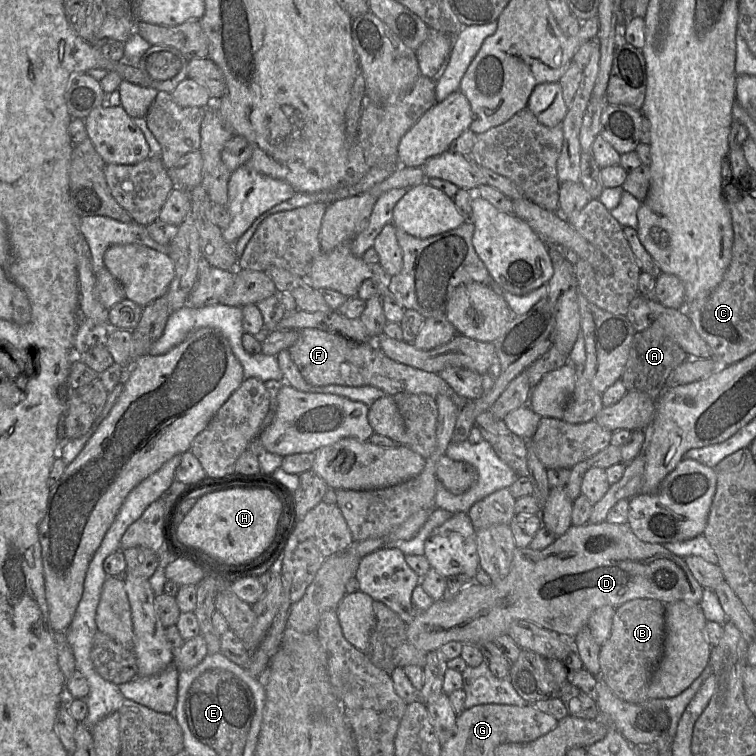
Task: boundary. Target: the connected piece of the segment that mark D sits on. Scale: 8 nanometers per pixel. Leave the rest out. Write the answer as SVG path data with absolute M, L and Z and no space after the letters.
M605 521L583 526L572 525L545 549L517 548L510 572L503 580L488 586L472 580L452 600L434 601L429 609L418 612L407 625L407 642L426 652L436 651L450 641L463 645L482 645L506 635L510 625L516 620L526 620L560 635L575 637L588 625L591 614L600 607L611 606L616 609L627 601L638 598L655 599L665 605L676 601L699 604L703 589L683 558L673 554L662 544L640 540L628 523L614 524Z

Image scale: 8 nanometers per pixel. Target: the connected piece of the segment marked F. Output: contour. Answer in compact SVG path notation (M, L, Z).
M305 328L299 331L298 339L288 350L303 378L311 385L369 385L392 396L397 393L427 394L434 398L438 395L445 395L451 398L459 408L468 402L460 397L437 373L426 372L392 360L383 353L373 339L370 339L369 342L356 342L337 333Z

